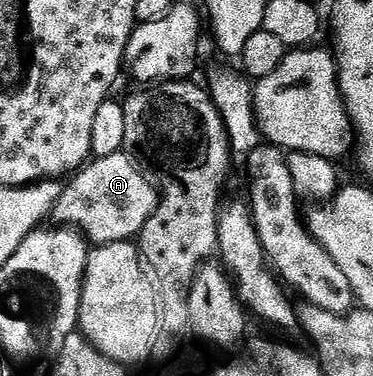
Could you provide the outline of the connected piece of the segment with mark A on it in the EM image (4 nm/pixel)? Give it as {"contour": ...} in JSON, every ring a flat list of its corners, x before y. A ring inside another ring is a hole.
{"contour":[[118,151,109,157,92,158,82,169,70,176,61,197,55,203,53,219,56,224,66,225,83,232,92,244,126,243,134,240,139,231,149,221,149,217,159,208,160,192,143,176,144,168,130,154]]}

